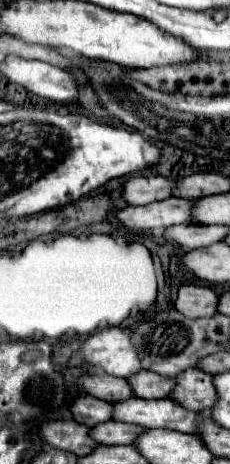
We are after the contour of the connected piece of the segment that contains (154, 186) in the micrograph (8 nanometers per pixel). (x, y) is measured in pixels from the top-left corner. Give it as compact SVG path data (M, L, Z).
M137 176L125 184L123 196L127 204L141 206L141 204L151 204L157 200L171 198L175 188L177 188L177 182L165 176Z

